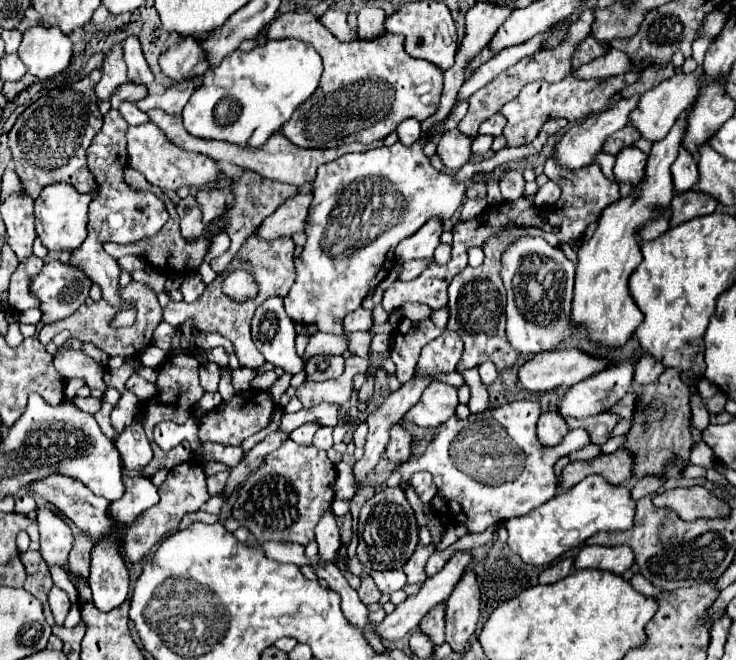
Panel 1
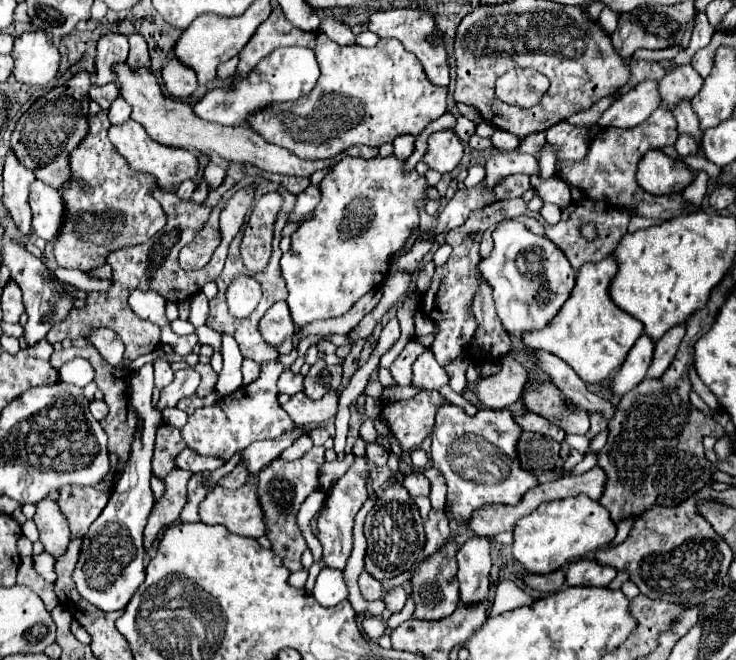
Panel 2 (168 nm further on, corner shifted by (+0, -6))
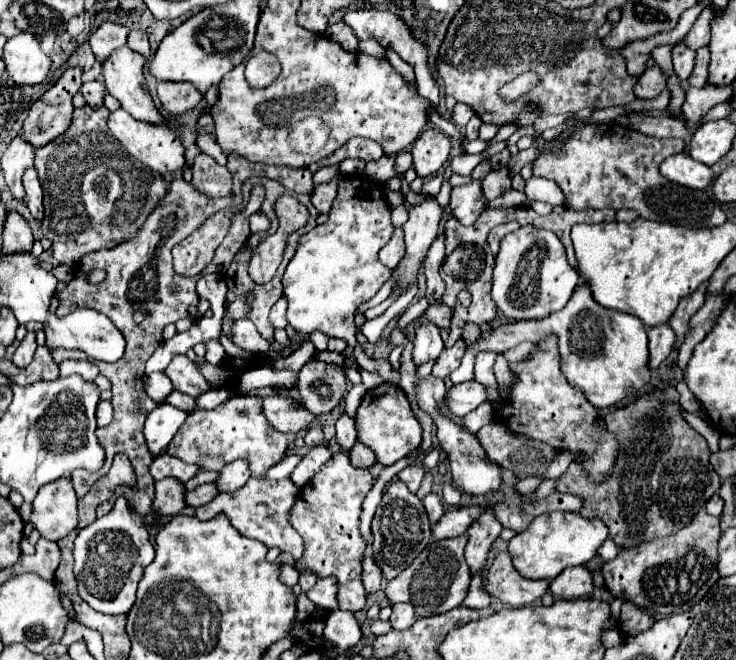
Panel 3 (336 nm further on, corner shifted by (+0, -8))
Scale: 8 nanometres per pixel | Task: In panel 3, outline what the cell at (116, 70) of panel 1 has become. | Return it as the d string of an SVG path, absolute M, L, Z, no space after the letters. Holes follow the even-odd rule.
M113 22L101 24L91 34L91 40L89 40L95 58L103 64L109 58L109 54L113 54L115 50L119 50L127 44L127 34L129 34L129 28L125 28L125 26L119 26Z

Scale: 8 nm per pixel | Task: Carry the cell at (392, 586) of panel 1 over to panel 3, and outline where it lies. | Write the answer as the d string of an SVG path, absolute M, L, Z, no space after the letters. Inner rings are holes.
M399 602L399 604L393 604L393 614L391 614L391 620L395 630L405 630L409 628L413 622L415 622L415 612L413 612L413 606L411 604L405 604L405 602Z

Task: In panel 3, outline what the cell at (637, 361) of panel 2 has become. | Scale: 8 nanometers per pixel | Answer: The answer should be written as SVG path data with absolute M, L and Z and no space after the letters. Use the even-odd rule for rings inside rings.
M661 324L655 328L647 330L649 334L649 368L657 368L673 350L673 330L669 328L669 324Z

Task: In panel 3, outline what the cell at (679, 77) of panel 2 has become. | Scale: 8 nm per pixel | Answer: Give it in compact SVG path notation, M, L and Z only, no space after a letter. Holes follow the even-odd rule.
M683 44L675 46L673 48L673 66L675 66L675 72L681 78L681 82L687 82L695 68L695 52L685 48Z

